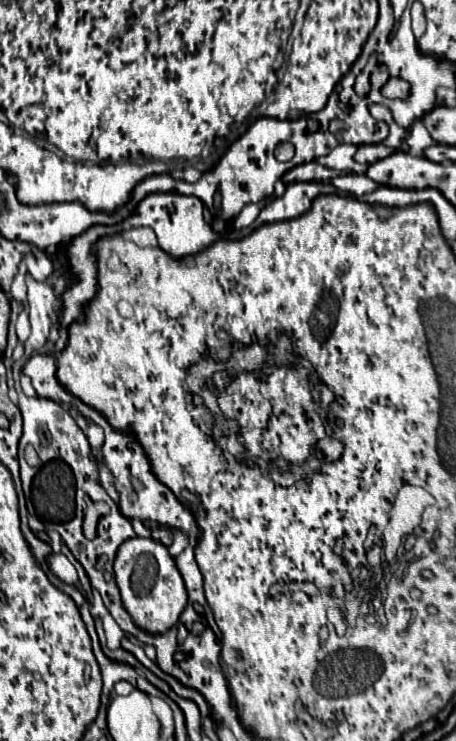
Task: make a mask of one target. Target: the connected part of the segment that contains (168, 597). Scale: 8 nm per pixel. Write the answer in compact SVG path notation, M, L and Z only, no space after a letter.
M132 537L118 547L114 559L114 575L120 587L122 603L134 623L148 633L164 633L170 629L186 607L186 587L168 547L152 537Z

